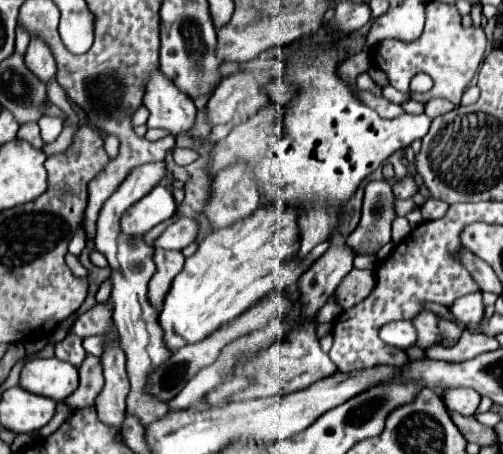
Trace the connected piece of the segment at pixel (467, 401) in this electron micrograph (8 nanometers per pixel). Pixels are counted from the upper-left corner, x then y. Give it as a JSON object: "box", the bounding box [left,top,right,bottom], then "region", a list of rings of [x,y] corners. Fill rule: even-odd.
{"box":[443,389,481,415],"region":[[[445,389],[443,395],[443,403],[449,411],[461,413],[461,415],[473,415],[475,409],[479,407],[481,395],[477,395],[477,391],[473,389]]]}

